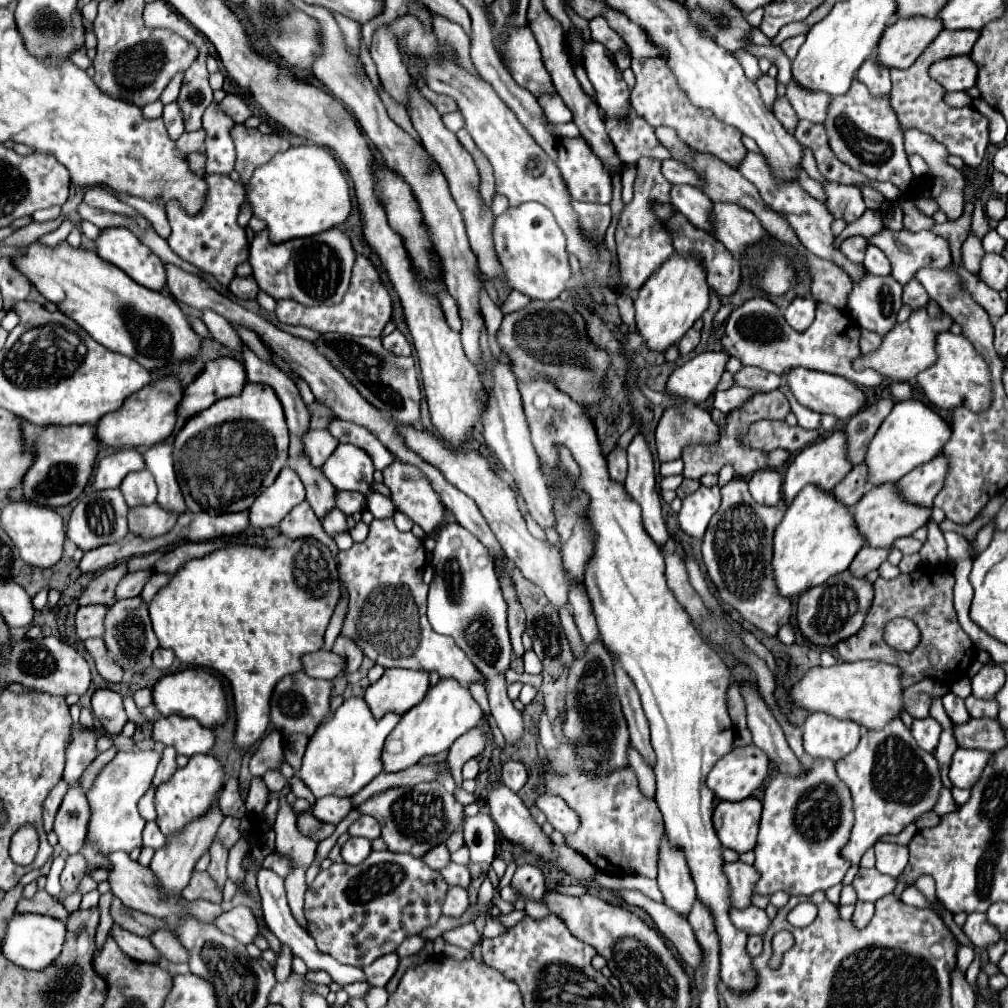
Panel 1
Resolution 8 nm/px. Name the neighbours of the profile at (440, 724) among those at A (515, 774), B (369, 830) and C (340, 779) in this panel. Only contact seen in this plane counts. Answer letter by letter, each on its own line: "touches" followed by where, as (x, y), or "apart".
A: apart
B: apart
C: touches (384, 743)

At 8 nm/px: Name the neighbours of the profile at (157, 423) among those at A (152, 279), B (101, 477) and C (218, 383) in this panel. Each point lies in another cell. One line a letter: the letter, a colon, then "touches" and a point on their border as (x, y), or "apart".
A: apart
B: touches (129, 447)
C: touches (178, 404)

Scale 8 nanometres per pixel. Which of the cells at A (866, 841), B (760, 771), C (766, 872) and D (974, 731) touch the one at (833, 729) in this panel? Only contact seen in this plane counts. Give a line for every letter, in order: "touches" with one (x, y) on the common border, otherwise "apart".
A: touches (854, 748)
B: apart
C: touches (823, 758)
D: apart

